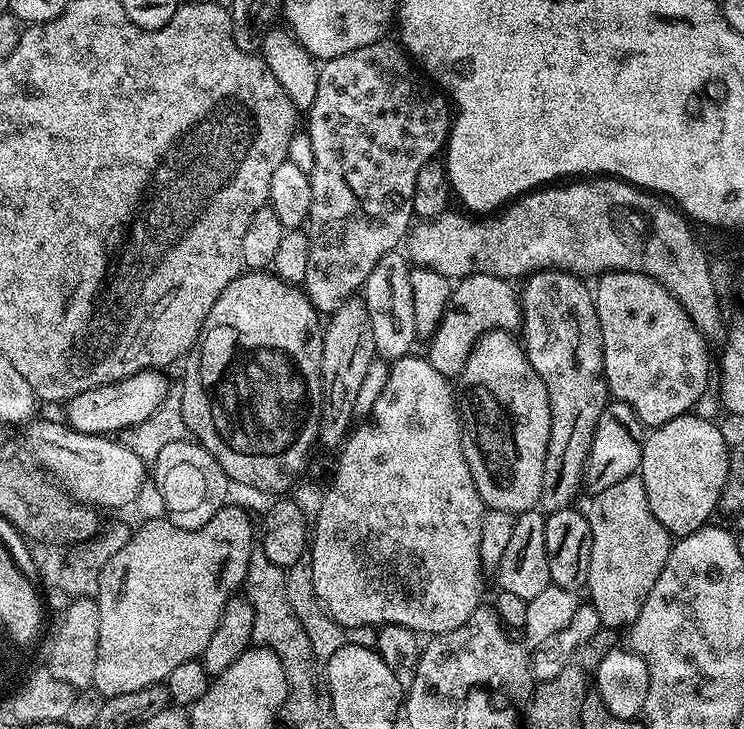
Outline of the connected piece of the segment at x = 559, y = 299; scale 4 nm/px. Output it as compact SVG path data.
M545 270L533 272L523 281L524 292L520 296L522 313L522 347L528 354L530 366L542 378L546 394L550 398L550 440L546 450L546 462L542 470L542 490L539 507L545 513L573 507L575 498L582 492L584 464L590 454L594 430L602 410L610 402L608 383L604 377L604 347L600 323L596 313L596 301L591 287L581 277L570 272Z

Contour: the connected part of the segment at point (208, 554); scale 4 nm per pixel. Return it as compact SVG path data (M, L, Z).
M225 506L220 508L218 514L214 514L214 518L210 518L210 522L206 522L206 526L202 526L199 530L179 528L166 518L160 518L160 520L149 519L147 521L148 529L143 531L137 540L131 541L124 546L118 554L114 554L110 562L106 563L100 574L101 581L98 585L98 594L94 597L100 621L98 622L98 662L94 662L92 687L101 696L107 698L118 694L131 694L132 691L142 690L146 686L164 684L169 674L178 666L182 666L182 662L190 662L202 656L206 646L210 643L210 637L214 635L214 630L222 618L222 610L226 606L226 602L233 599L235 592L232 591L239 584L241 587L248 579L248 562L252 553L250 540L252 538L253 541L254 532L252 536L252 526L247 514L240 508L232 507Z

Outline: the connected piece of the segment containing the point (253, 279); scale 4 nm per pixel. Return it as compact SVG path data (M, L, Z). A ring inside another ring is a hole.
M245 270L241 272L222 294L218 294L218 302L210 310L210 314L204 319L204 325L196 338L196 345L183 357L184 385L178 389L180 397L180 409L182 418L186 422L189 433L194 437L195 443L200 444L222 466L222 470L228 476L233 485L245 484L256 492L280 492L276 494L288 494L296 484L296 479L304 472L308 464L308 451L312 443L317 443L320 435L320 413L322 411L322 381L320 379L320 363L322 362L322 327L321 313L308 300L297 285L287 284L282 277L268 270Z

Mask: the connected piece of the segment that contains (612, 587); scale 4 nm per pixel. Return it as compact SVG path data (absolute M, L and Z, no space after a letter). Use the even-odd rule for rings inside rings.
M639 474L614 482L614 486L595 493L591 499L586 507L592 535L586 593L605 629L624 630L642 614L642 606L672 553L674 540L662 522L654 518Z

